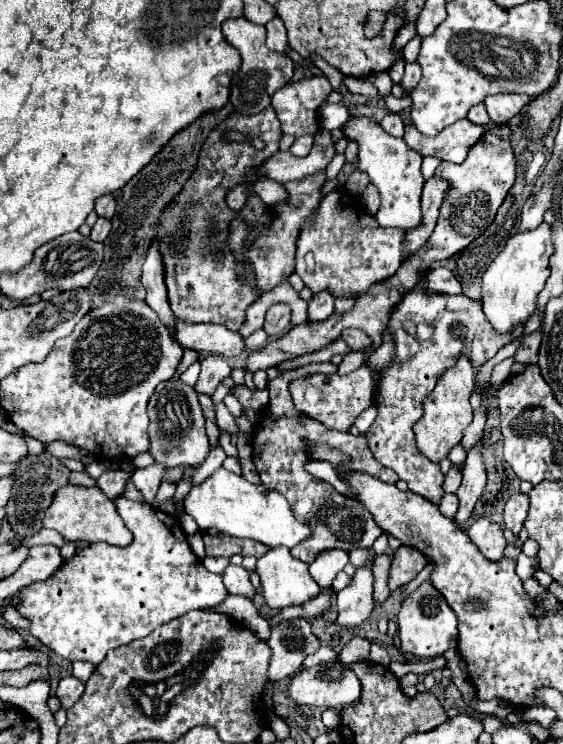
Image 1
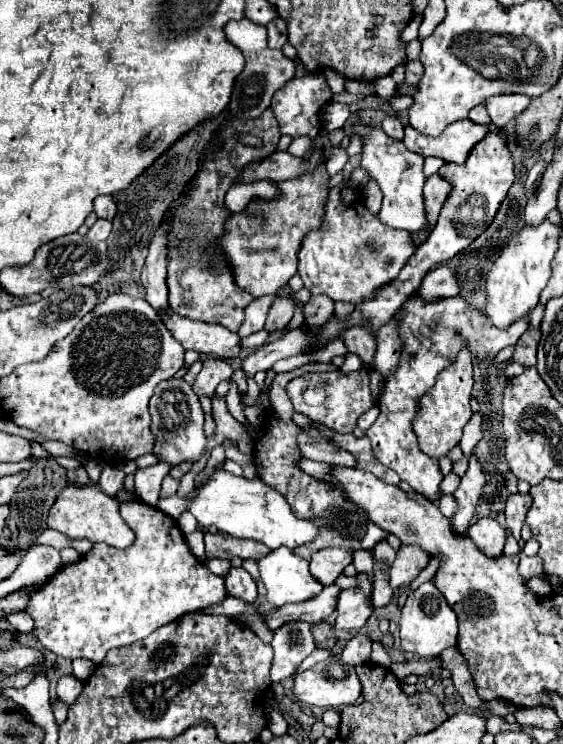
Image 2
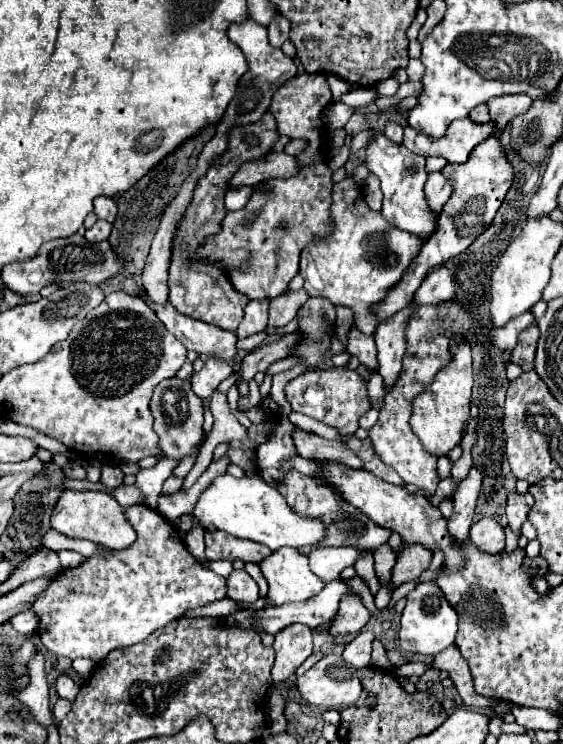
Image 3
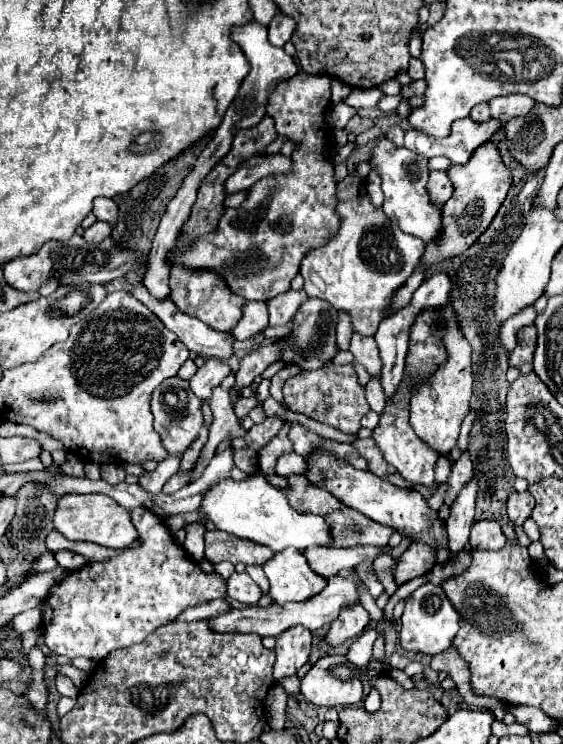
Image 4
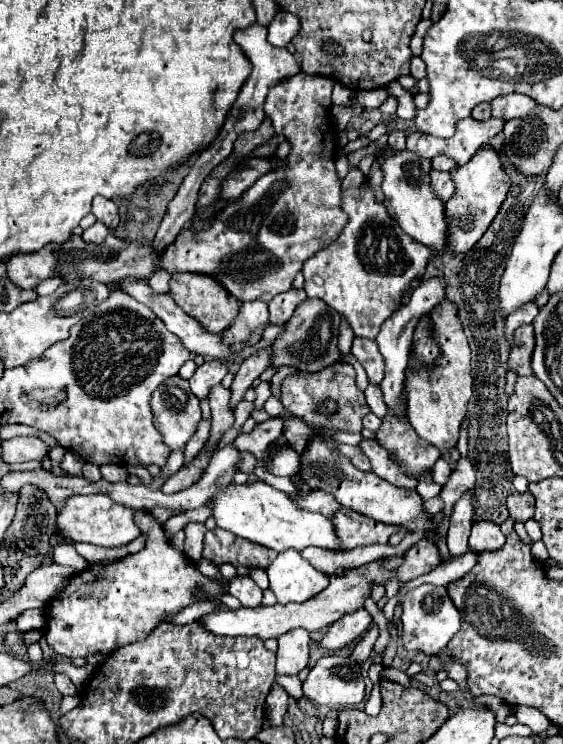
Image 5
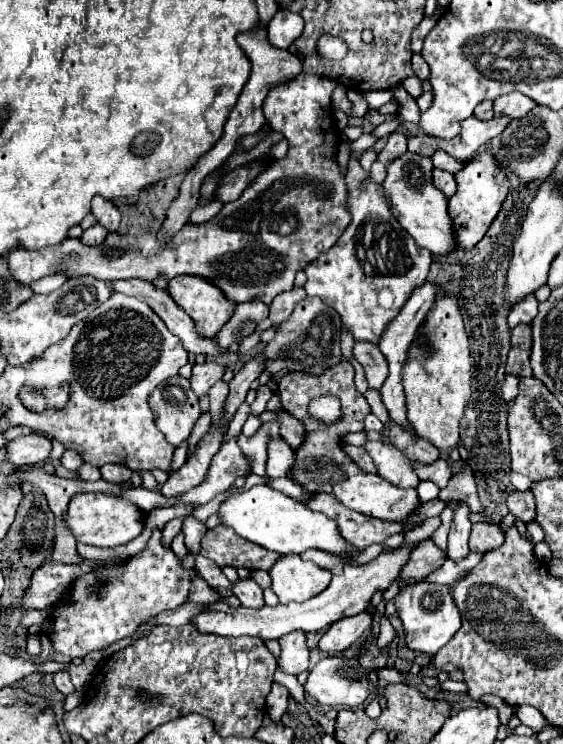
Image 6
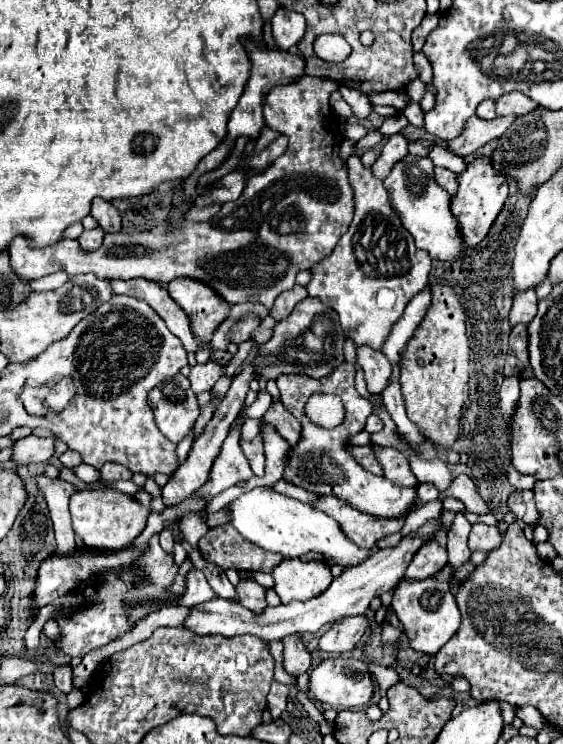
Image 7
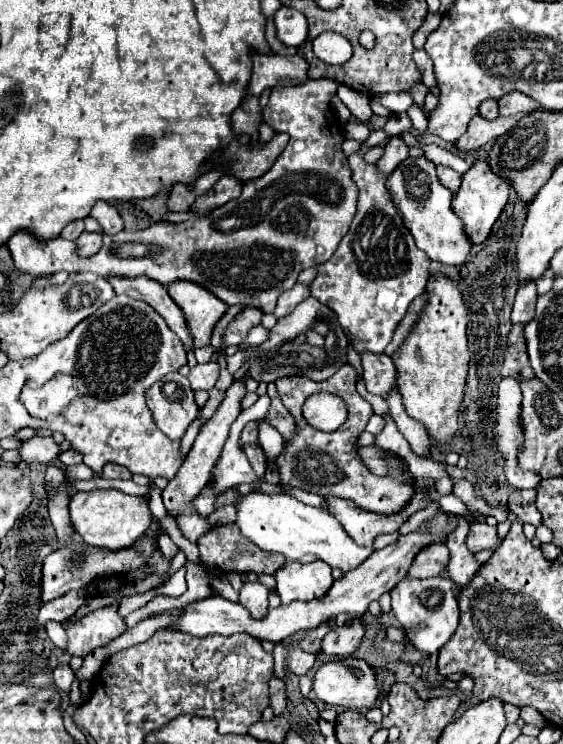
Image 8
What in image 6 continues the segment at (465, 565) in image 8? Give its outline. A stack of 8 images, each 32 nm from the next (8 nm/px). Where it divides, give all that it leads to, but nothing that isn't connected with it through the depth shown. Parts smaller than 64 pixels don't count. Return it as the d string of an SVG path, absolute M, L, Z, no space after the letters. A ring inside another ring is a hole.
M462 500L456 504L454 508L454 520L450 526L450 534L448 534L448 558L452 560L462 560L464 556L468 556L468 536L470 536L470 508L468 504Z

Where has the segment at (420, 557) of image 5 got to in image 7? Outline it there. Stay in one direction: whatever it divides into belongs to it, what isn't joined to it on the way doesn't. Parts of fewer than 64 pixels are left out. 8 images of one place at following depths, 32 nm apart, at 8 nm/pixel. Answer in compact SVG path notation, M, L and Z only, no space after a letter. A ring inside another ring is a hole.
M428 540L424 548L420 548L412 562L408 564L404 572L404 580L424 580L430 578L434 572L438 572L448 562L446 548L438 546L434 540Z

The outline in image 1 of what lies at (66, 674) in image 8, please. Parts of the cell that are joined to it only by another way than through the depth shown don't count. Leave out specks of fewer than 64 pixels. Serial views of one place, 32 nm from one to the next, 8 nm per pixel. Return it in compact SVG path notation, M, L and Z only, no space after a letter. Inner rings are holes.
M74 676L60 680L58 690L56 690L56 696L58 696L58 700L60 700L64 710L72 708L80 700L82 694L84 694L84 684L78 678L74 678Z

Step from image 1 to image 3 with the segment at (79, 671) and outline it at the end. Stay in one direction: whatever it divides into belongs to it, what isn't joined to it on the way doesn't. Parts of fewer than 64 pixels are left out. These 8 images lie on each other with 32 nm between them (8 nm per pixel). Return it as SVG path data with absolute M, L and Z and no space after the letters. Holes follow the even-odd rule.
M76 658L72 662L73 669L84 679L91 675L95 665L92 660L86 658Z

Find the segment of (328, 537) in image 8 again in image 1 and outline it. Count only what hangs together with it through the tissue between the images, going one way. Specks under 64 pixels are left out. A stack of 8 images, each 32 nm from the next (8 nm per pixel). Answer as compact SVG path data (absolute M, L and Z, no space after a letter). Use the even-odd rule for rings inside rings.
M218 468L202 484L194 484L184 498L184 512L192 516L202 532L218 530L238 538L252 538L270 548L288 546L292 548L300 540L310 536L310 528L298 522L292 514L288 500L264 486L248 482L244 476L236 476L224 468Z

